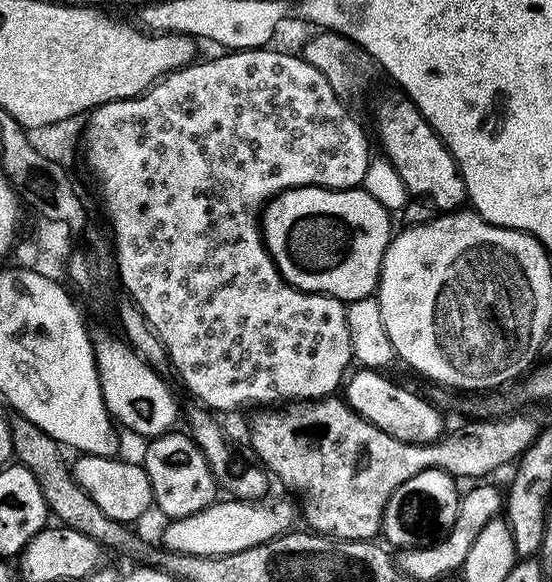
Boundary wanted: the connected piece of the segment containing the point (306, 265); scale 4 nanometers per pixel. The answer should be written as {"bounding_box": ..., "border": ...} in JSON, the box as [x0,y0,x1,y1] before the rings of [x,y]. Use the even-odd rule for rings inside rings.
{"bounding_box":[259,186,391,304],"border":[[[297,186],[294,190],[281,191],[265,203],[259,225],[273,263],[292,286],[310,294],[328,294],[348,304],[370,297],[376,291],[383,256],[391,241],[389,218],[390,211],[364,188],[326,190],[323,186]]]}

